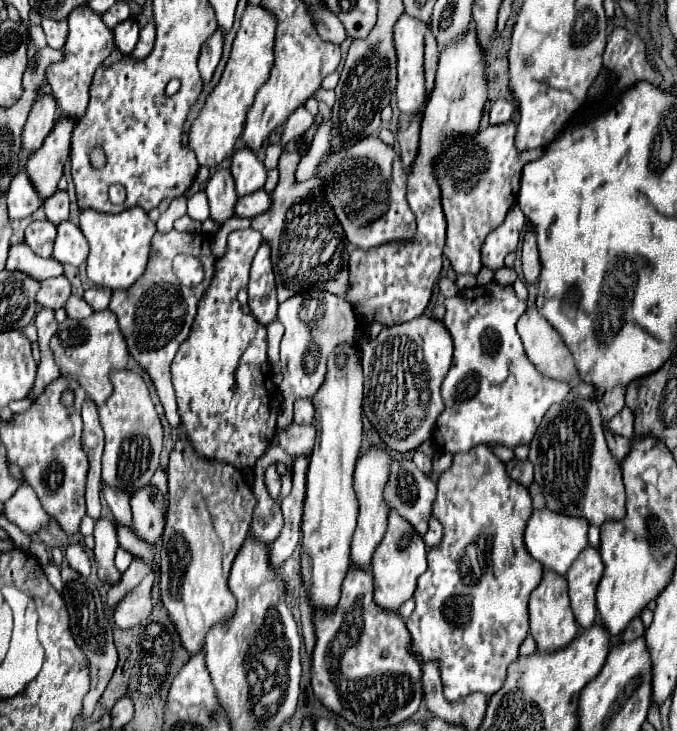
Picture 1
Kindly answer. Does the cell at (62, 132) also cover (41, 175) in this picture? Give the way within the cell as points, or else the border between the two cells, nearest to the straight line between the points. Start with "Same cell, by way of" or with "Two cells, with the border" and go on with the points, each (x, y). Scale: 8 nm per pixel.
Same cell, by way of (48, 167)

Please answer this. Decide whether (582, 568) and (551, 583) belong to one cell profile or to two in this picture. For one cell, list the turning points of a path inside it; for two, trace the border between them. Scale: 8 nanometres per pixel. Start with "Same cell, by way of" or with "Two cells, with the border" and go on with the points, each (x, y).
Two cells, with the border (565, 577), (568, 585), (568, 594), (571, 602), (571, 607), (576, 622), (579, 624), (580, 629)

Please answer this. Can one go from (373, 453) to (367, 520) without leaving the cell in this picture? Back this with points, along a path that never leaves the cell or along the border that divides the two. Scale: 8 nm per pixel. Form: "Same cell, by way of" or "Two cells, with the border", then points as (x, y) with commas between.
Same cell, by way of (372, 488)

